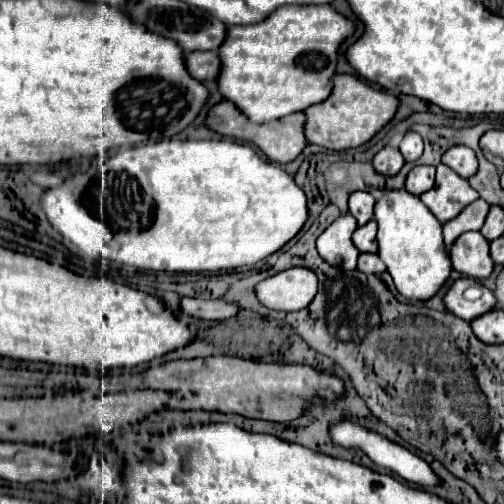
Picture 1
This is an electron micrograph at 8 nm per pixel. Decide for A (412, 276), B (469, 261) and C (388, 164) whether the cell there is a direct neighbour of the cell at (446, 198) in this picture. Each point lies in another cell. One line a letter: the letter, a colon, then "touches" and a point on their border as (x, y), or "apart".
A: touches (430, 210)
B: apart
C: apart

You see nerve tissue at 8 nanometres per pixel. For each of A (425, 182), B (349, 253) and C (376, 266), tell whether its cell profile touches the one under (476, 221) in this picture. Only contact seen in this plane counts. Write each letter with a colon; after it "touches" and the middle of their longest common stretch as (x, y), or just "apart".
A: apart
B: apart
C: apart

